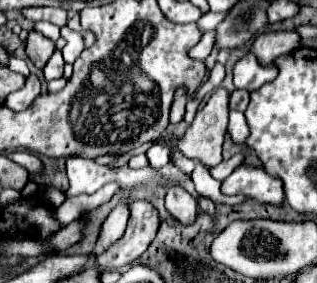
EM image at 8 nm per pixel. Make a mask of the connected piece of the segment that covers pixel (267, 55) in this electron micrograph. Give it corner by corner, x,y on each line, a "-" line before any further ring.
294,30
266,32
254,40
250,52
254,52
262,64
268,64
270,60
276,60
282,54
294,52
298,48
298,42
300,42
300,36

